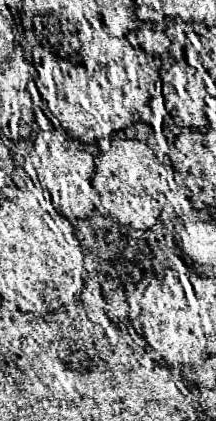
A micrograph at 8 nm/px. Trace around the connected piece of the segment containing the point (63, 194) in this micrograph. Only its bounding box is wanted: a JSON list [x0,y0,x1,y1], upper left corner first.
[23,129,95,218]

